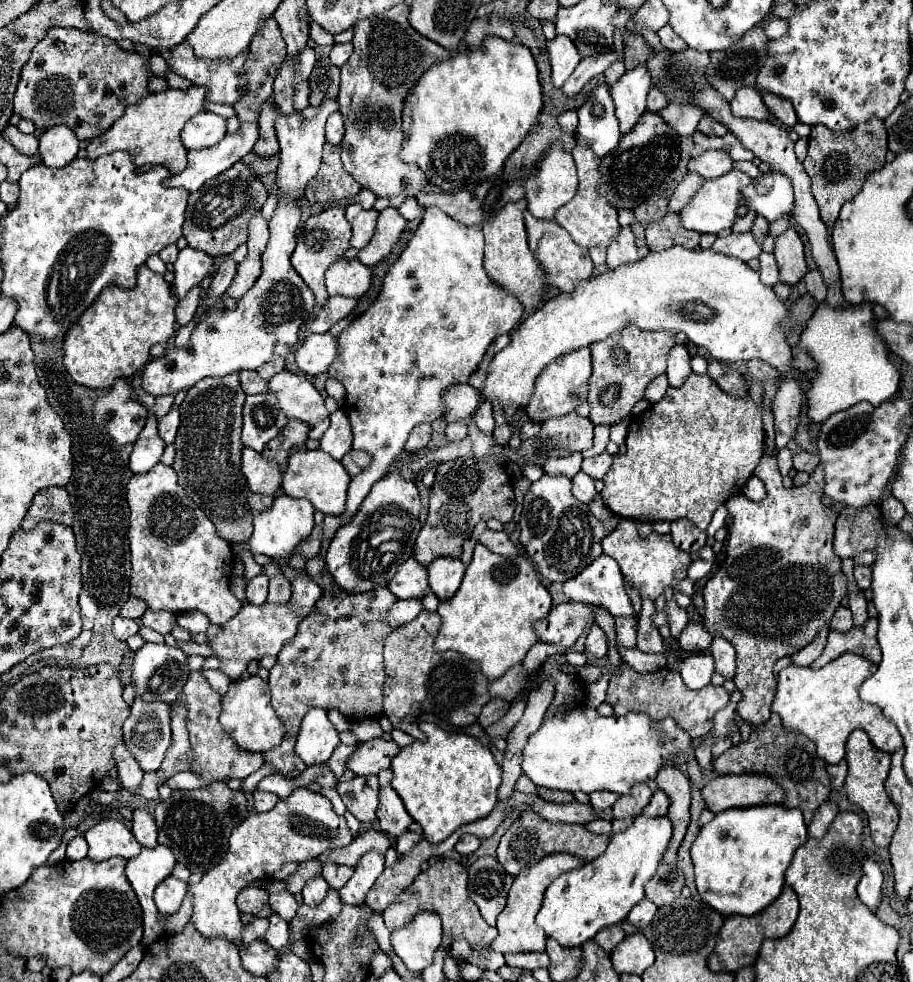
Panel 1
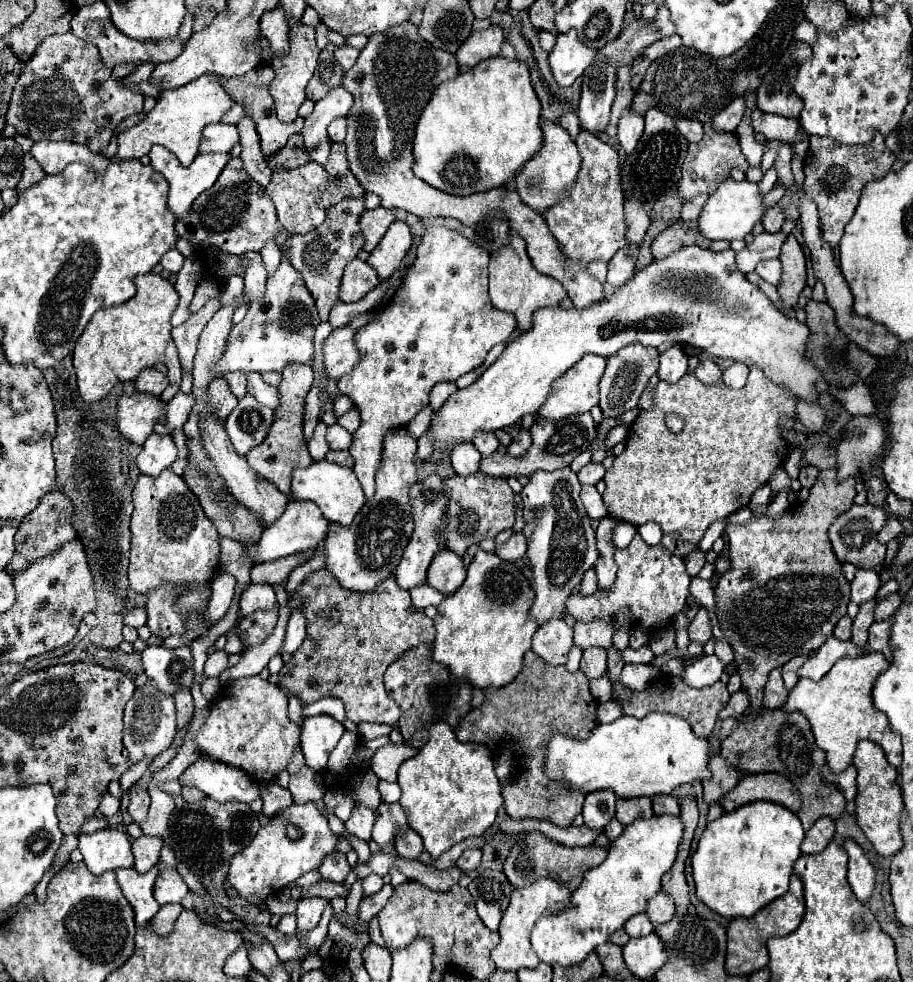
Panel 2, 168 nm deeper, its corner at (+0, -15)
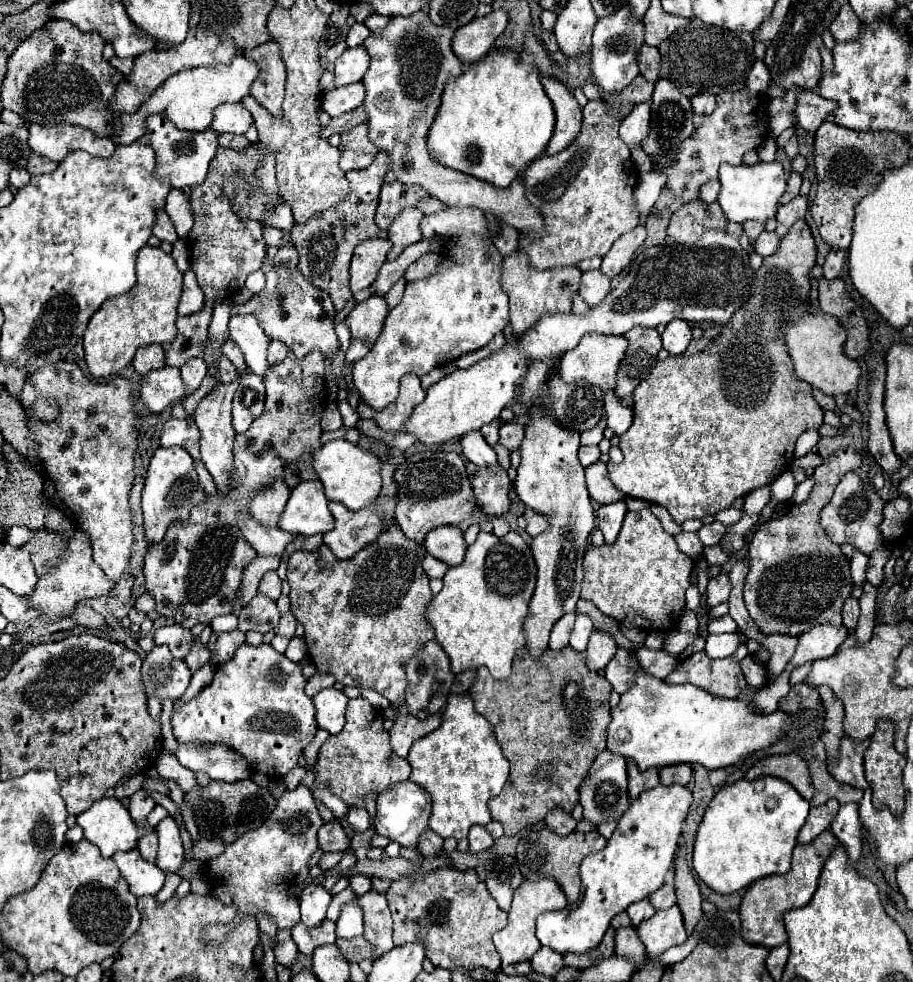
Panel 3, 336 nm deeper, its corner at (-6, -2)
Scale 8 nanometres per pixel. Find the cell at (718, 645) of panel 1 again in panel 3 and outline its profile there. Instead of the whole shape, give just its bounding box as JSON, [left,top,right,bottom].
[708,613,738,633]

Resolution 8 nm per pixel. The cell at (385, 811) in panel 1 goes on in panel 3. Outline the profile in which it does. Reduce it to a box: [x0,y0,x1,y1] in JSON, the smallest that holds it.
[418,831,444,857]

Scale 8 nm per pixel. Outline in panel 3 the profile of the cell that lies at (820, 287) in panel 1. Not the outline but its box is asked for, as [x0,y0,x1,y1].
[824,249,846,279]

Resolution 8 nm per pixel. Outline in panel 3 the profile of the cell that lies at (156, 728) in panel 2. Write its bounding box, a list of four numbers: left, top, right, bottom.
[142,647,192,699]

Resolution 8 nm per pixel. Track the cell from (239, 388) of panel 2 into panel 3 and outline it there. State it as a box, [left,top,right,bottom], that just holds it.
[222,339,246,367]

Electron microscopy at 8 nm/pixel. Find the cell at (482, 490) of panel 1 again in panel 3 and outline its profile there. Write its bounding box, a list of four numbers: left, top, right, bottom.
[466,463,510,515]

